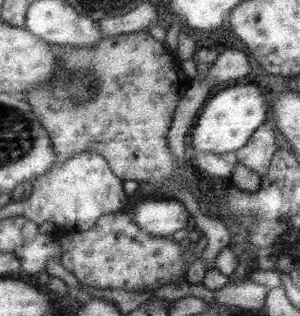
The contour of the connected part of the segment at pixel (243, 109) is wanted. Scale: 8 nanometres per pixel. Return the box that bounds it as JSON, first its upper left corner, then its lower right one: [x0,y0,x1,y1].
[190,84,269,154]

